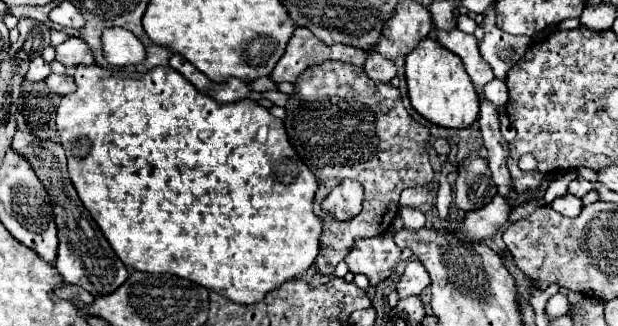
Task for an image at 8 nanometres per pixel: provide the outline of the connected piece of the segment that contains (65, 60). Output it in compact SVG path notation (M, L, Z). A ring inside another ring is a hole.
M68 38L60 46L56 46L56 60L66 68L78 64L94 64L94 56L82 38Z

